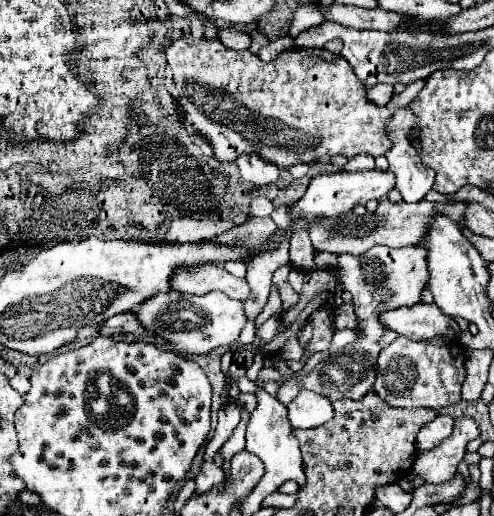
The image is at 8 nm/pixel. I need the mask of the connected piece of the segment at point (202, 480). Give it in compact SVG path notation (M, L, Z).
M204 462L196 476L196 494L204 494L212 488L212 484L220 484L224 480L224 470L214 462Z

